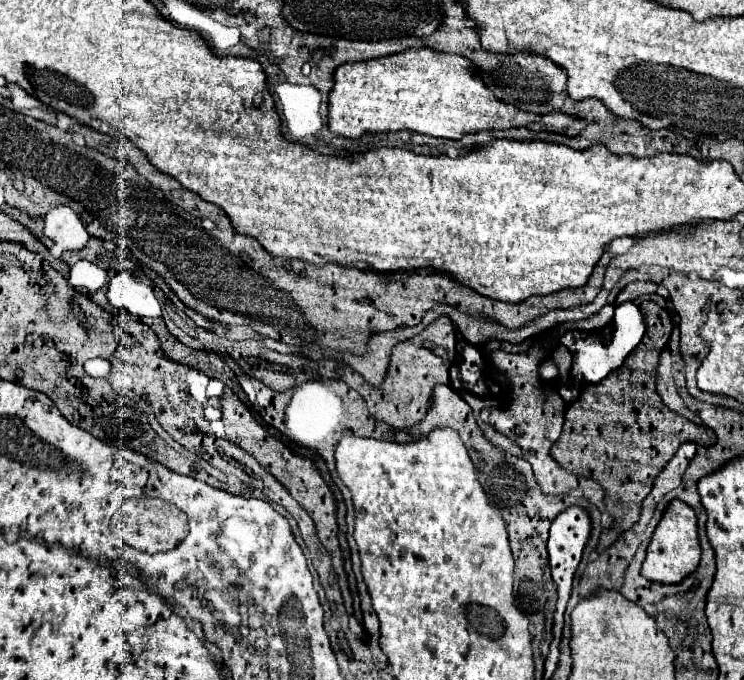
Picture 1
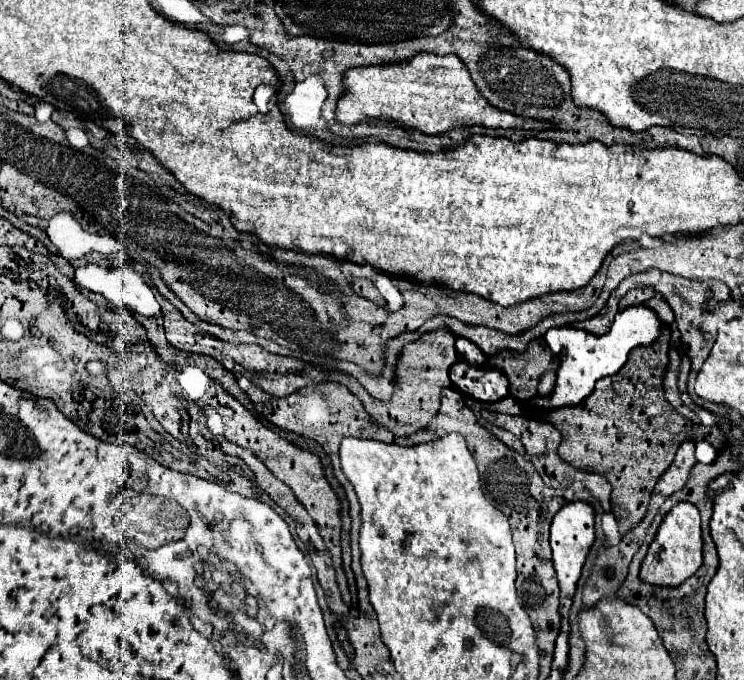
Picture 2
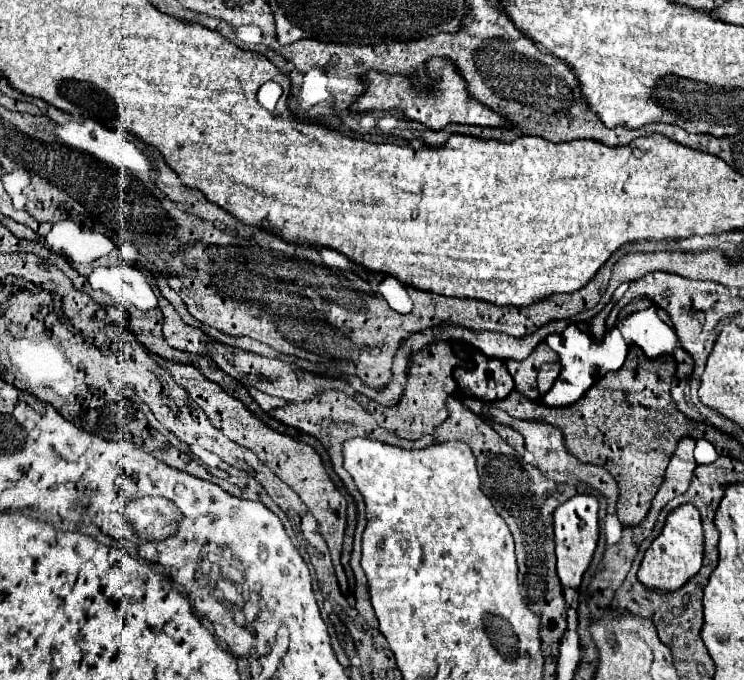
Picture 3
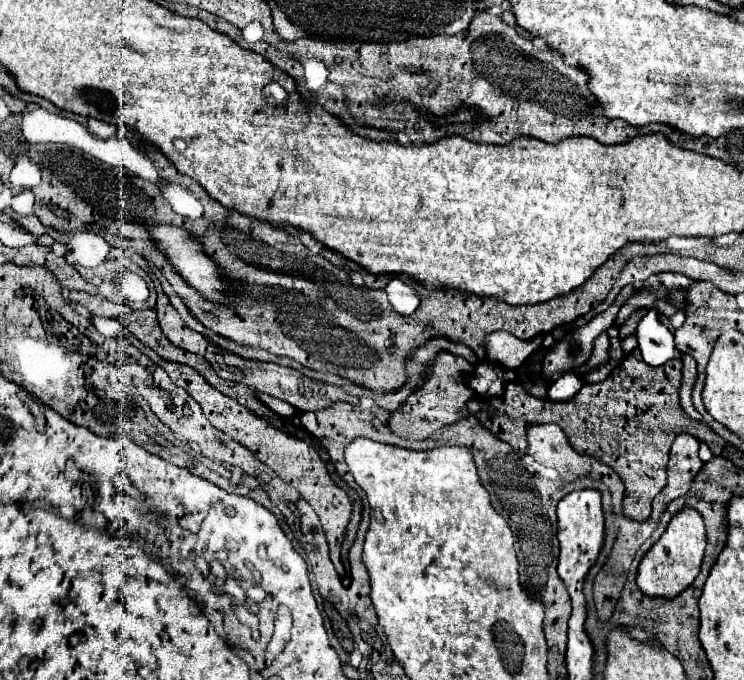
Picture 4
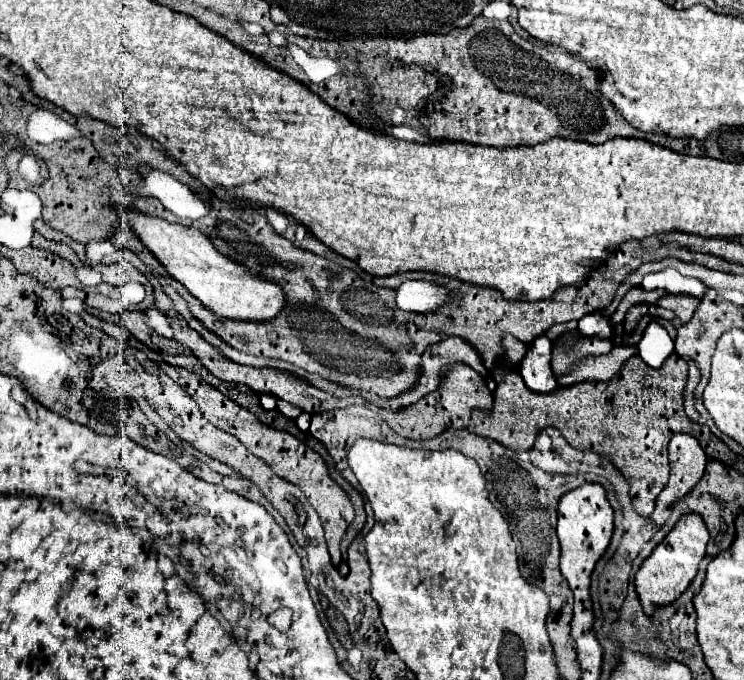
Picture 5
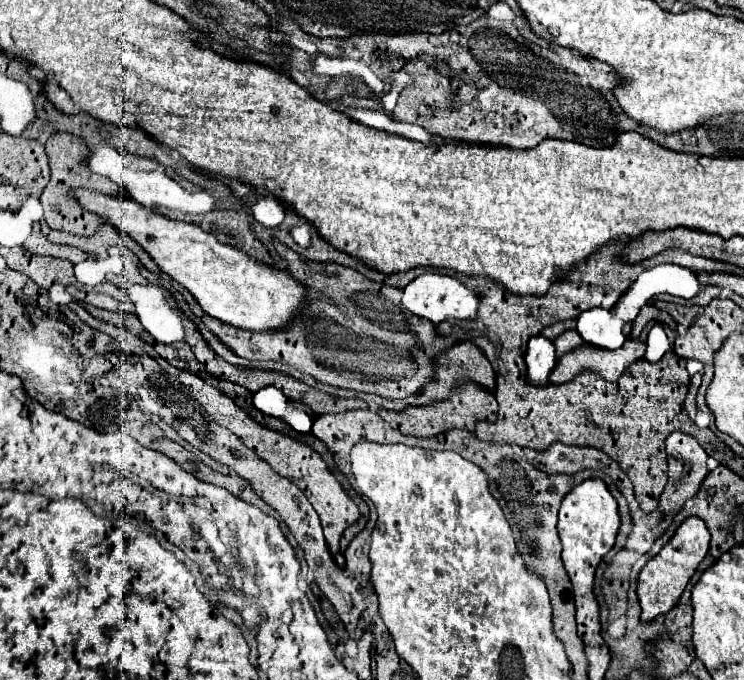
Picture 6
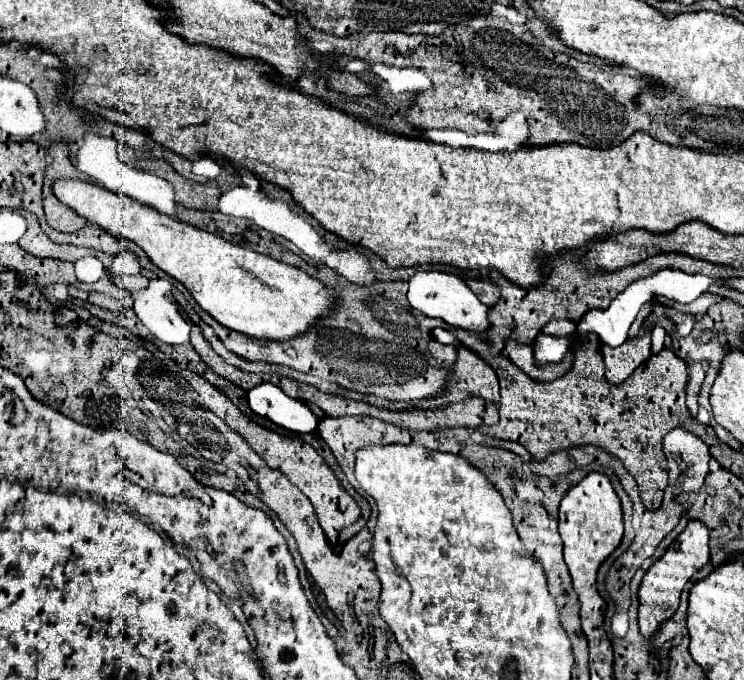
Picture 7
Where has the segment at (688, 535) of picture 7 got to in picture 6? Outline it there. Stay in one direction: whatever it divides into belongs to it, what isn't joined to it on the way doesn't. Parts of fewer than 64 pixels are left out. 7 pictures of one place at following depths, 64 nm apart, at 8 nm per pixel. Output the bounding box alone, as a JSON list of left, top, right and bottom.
[638,516,710,622]

